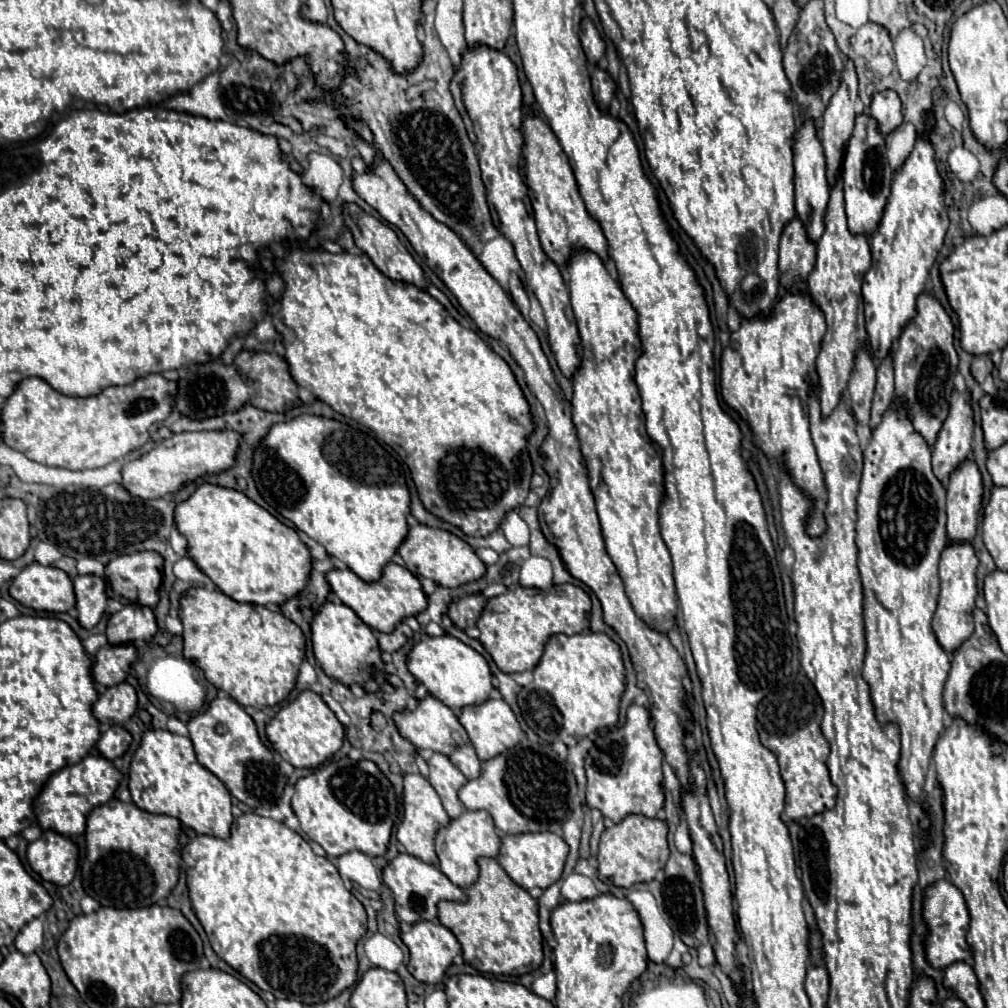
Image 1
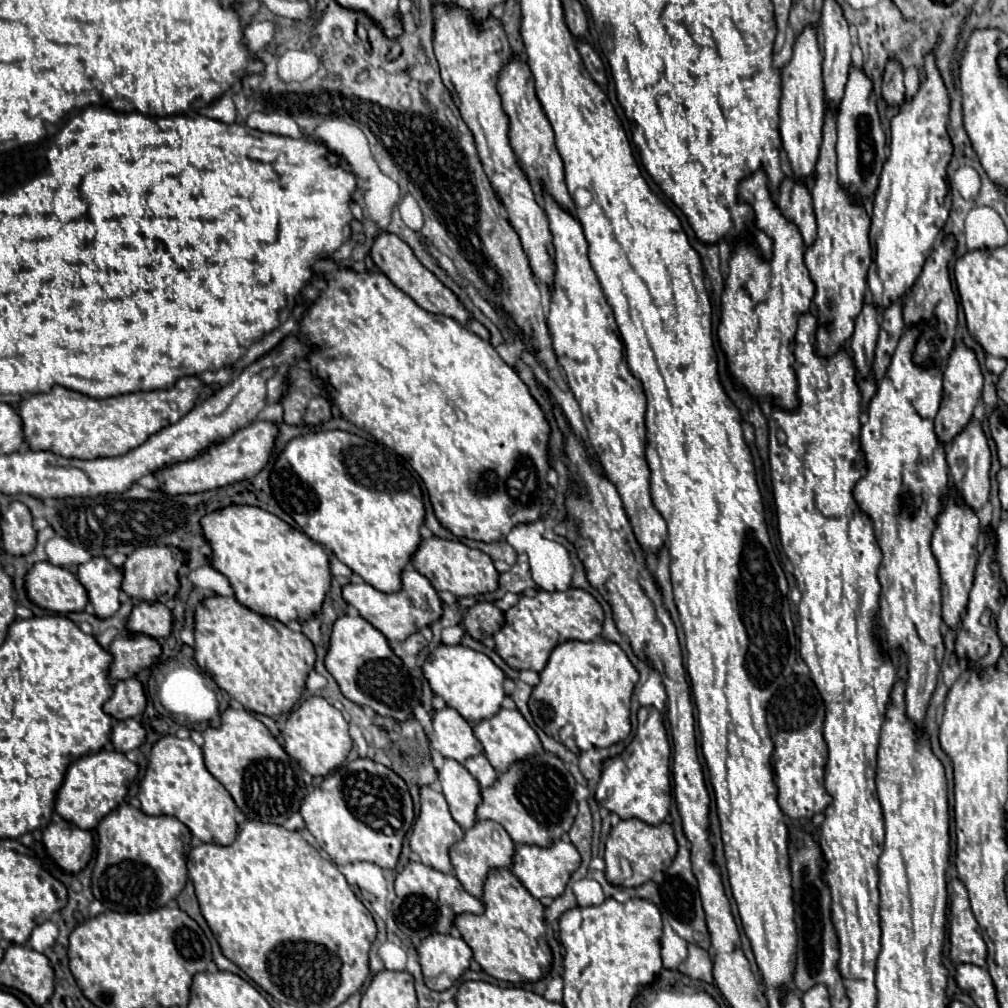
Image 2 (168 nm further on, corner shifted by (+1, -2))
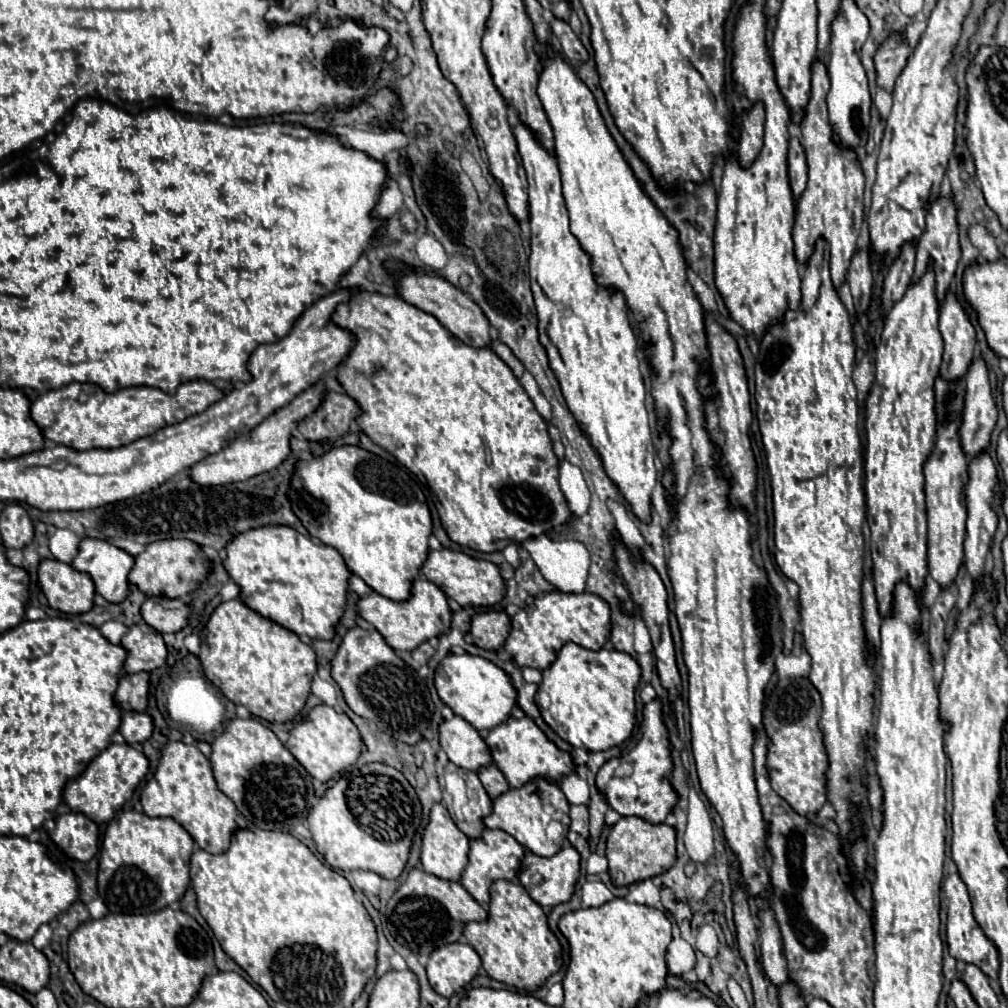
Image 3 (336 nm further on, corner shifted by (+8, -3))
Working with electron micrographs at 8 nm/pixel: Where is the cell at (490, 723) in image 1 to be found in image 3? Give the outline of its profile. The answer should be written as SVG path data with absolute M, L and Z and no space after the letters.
M509 717L501 725L487 731L485 743L491 749L493 763L505 775L509 787L519 787L519 783L527 783L527 779L533 779L535 775L547 775L549 779L555 779L555 783L559 783L565 773L575 769L571 755L565 751L561 753L551 741L547 741L543 731L527 717L523 719Z

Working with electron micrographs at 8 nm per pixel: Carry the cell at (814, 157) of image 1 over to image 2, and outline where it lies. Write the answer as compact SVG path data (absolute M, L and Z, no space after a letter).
M806 26L794 40L790 62L782 68L782 100L780 100L780 136L790 158L792 172L800 180L814 176L814 162L818 160L818 146L822 144L822 118L826 110L822 86L822 52L818 46L818 30Z

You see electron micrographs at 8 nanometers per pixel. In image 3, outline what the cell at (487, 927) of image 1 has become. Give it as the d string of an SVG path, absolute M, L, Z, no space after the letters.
M495 881L489 895L491 901L487 919L471 921L463 929L467 943L477 951L483 969L491 979L523 991L539 989L547 977L561 967L561 945L547 927L547 915L529 897L521 883Z

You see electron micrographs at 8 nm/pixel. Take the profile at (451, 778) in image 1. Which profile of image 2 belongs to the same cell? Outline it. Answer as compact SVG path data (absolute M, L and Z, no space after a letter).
M456 760L444 762L442 770L438 772L438 780L448 800L452 818L464 830L474 826L476 808L478 808L478 802L482 802L480 782Z

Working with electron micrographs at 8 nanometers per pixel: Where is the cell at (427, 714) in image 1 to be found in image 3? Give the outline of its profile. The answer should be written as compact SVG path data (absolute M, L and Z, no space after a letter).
M455 715L453 719L445 719L439 725L439 745L447 753L449 761L457 767L479 771L491 763L491 751L477 733L463 717Z

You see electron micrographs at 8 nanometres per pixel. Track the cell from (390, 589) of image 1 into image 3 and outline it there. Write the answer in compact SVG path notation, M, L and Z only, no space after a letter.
M417 577L413 581L411 595L405 601L391 601L375 591L369 593L367 597L359 597L357 613L367 623L371 623L393 649L401 649L401 651L411 651L423 641L447 633L449 623L451 623L451 609L447 605L445 593L437 585L427 581L425 577L423 579Z

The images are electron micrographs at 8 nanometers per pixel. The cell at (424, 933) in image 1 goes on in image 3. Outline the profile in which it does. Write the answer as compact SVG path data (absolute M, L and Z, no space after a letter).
M449 943L437 947L429 955L429 963L425 969L431 987L439 995L451 997L477 975L479 967L481 967L481 959L471 945Z

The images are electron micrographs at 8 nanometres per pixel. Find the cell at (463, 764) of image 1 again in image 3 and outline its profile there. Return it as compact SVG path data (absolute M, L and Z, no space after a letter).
M485 765L485 767L481 767L479 771L477 771L477 775L479 775L479 779L481 779L481 783L483 783L483 787L485 787L485 791L487 791L487 795L491 797L491 799L495 799L497 795L501 795L503 791L507 791L507 781L503 779L503 775L501 775L501 771L495 767L495 765Z

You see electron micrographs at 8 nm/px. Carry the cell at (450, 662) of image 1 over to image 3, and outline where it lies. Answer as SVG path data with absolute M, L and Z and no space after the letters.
M449 653L435 669L433 683L435 683L435 689L441 701L449 705L455 715L469 721L481 733L503 723L509 717L511 709L515 707L517 695L515 695L515 687L511 685L509 677L497 665L477 655Z

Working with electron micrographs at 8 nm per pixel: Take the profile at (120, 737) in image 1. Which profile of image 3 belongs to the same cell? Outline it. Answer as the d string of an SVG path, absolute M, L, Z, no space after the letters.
M139 711L123 713L119 733L125 737L125 743L129 745L143 743L151 737L151 731L153 731L153 719L147 713L139 713Z

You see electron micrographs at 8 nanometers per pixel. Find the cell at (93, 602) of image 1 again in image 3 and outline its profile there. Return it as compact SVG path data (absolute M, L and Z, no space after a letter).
M83 539L71 567L87 573L95 583L95 593L109 603L121 603L129 593L127 575L133 557L103 539Z

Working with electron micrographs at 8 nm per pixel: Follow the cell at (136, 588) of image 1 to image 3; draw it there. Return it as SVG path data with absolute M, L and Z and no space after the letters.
M163 539L145 547L143 553L135 557L135 565L129 573L129 583L135 585L147 597L169 597L181 599L197 589L197 585L209 575L209 561L203 557L201 549L189 539Z

